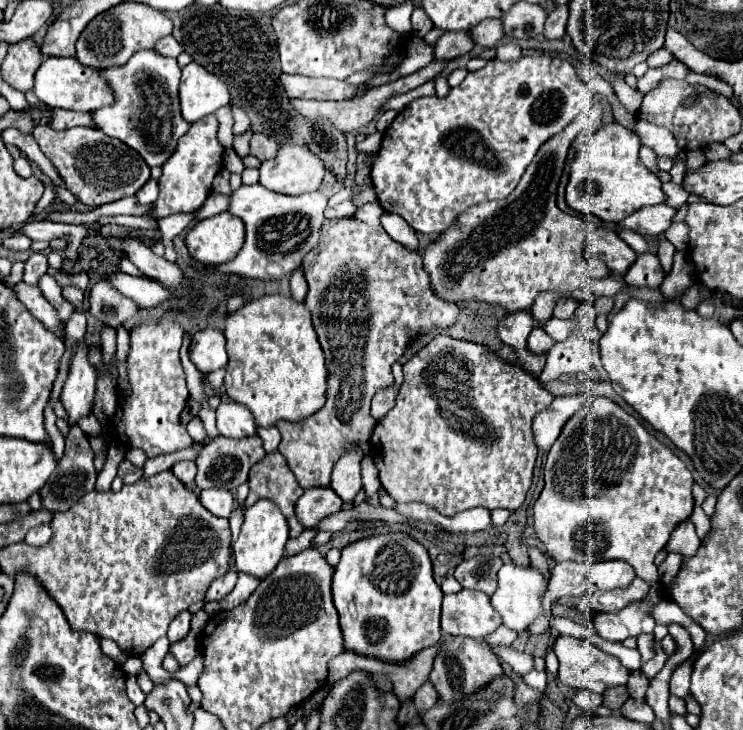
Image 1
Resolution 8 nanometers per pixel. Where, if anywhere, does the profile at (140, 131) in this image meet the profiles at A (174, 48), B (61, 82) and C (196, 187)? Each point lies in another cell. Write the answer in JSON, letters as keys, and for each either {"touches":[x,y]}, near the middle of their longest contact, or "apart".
{"A":{"touches":[164,55]},"B":{"touches":[108,86]},"C":{"touches":[175,146]}}

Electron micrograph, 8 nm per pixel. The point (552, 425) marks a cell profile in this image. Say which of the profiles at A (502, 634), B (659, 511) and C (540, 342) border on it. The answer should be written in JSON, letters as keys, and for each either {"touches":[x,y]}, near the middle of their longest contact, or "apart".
{"A":"apart","B":{"touches":[560,432]},"C":"apart"}

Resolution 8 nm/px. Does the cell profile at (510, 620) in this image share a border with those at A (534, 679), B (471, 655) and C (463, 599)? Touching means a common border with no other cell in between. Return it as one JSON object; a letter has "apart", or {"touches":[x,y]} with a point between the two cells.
{"A":"apart","B":"apart","C":{"touches":[495,609]}}

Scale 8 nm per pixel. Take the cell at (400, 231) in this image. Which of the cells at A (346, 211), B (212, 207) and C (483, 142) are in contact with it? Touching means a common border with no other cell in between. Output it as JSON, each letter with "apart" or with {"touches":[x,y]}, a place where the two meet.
{"A":"apart","B":"apart","C":{"touches":[403,219]}}

